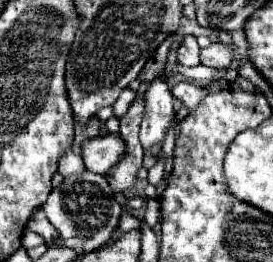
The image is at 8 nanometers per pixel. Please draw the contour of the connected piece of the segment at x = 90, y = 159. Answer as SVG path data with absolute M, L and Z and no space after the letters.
M120 135L94 137L94 139L88 139L82 143L84 167L90 173L104 175L120 161L122 155L124 155L124 143L122 143Z

